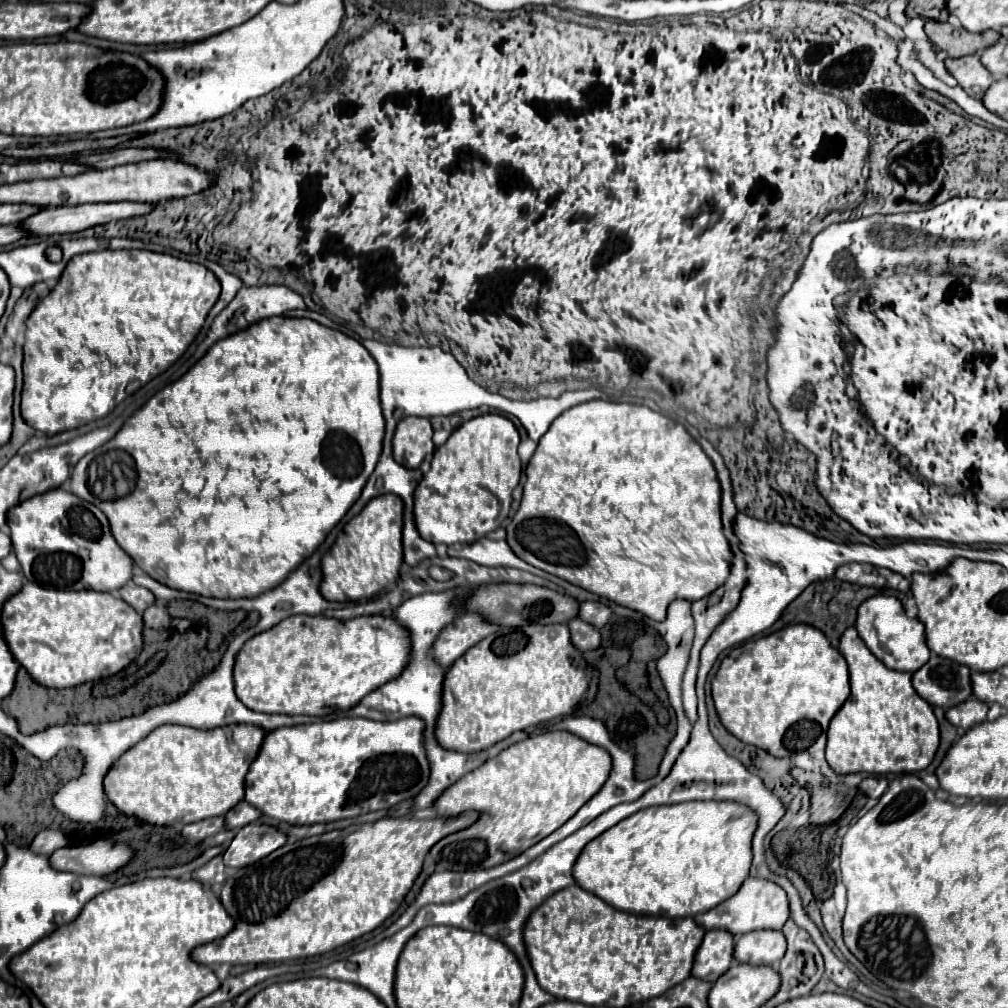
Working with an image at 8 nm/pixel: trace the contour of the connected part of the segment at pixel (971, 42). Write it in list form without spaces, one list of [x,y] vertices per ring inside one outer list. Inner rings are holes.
[[[926,21],[924,31],[932,45],[936,45],[940,51],[948,53],[948,57],[964,57],[970,53],[978,53],[986,49],[988,45],[998,41],[998,31],[986,31],[986,33],[970,33],[962,29],[960,25],[952,25],[950,21]]]

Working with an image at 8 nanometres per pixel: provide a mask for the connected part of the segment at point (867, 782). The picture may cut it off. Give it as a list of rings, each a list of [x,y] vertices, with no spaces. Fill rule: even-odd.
[[[868,777],[860,785],[860,791],[874,799],[880,799],[886,793],[886,789],[888,789],[888,781],[884,777]]]

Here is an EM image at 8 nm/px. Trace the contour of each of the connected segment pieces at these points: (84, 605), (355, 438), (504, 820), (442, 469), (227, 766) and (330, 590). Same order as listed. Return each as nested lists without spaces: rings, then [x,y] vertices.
[[[24,583],[22,591],[16,593],[14,597],[10,597],[10,601],[6,601],[6,605],[2,607],[2,625],[6,625],[6,639],[10,641],[10,649],[12,649],[12,653],[16,653],[20,665],[28,669],[28,673],[34,677],[34,681],[38,681],[40,685],[46,685],[46,687],[54,687],[54,689],[76,687],[86,681],[112,677],[118,671],[126,669],[144,649],[144,619],[142,619],[142,615],[132,605],[128,605],[122,597],[114,597],[110,593],[100,593],[100,591],[56,591],[56,589],[44,589],[42,585],[36,585],[36,583]]]
[[[290,317],[262,319],[218,341],[194,367],[186,371],[186,375],[155,394],[140,409],[138,421],[148,425],[128,427],[124,423],[122,429],[102,445],[102,449],[92,451],[78,461],[72,473],[72,491],[106,513],[118,545],[150,577],[172,589],[204,597],[256,597],[258,593],[280,585],[298,565],[302,565],[360,497],[382,453],[386,427],[380,405],[380,373],[366,347],[338,329],[324,327],[312,319]]]
[[[550,731],[542,733],[530,739],[524,739],[508,749],[504,749],[498,757],[486,761],[486,765],[474,769],[464,779],[454,783],[452,789],[446,789],[442,793],[442,799],[436,801],[438,815],[460,815],[462,811],[480,811],[482,817],[472,825],[472,829],[458,831],[450,837],[444,837],[434,845],[434,849],[426,857],[426,869],[454,869],[454,871],[466,871],[466,869],[488,869],[500,863],[506,863],[526,849],[530,849],[534,843],[542,841],[550,833],[554,833],[558,827],[562,827],[570,817],[578,813],[580,807],[586,805],[606,783],[612,771],[612,757],[604,747],[592,745],[578,735],[570,731]]]
[[[480,415],[460,425],[450,439],[436,449],[432,467],[420,481],[414,493],[414,515],[420,535],[430,543],[470,543],[478,541],[490,531],[496,531],[508,517],[512,505],[512,491],[516,489],[522,473],[522,461],[518,455],[520,435],[514,423],[502,415]]]
[[[234,723],[216,729],[190,729],[180,725],[162,725],[154,729],[134,749],[128,749],[108,771],[104,779],[104,791],[108,799],[126,815],[134,815],[140,822],[152,825],[194,823],[206,817],[226,815],[236,807],[246,793],[246,773],[252,761],[258,757],[266,731],[258,725]]]
[[[386,493],[370,499],[368,505],[344,525],[332,549],[322,557],[322,595],[328,601],[358,601],[396,583],[400,567],[404,565],[402,527],[404,501],[398,495]]]

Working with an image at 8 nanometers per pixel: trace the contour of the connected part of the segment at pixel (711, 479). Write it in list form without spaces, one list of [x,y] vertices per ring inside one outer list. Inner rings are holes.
[[[586,401],[584,405],[576,405],[562,413],[562,417],[556,417],[554,423],[550,425],[548,433],[538,441],[538,449],[532,455],[528,467],[526,467],[526,483],[524,483],[524,495],[518,513],[506,527],[508,531],[508,545],[516,551],[514,543],[522,545],[526,551],[534,553],[538,559],[528,559],[528,555],[518,555],[524,561],[530,561],[530,565],[536,565],[538,569],[544,569],[556,577],[562,577],[578,587],[584,587],[596,595],[602,595],[614,603],[620,603],[624,607],[636,609],[646,613],[648,617],[656,621],[666,619],[668,605],[674,599],[688,599],[688,601],[698,601],[714,589],[718,589],[726,577],[730,575],[730,565],[732,565],[732,549],[730,543],[724,535],[722,519],[720,519],[720,481],[714,469],[712,459],[704,453],[704,449],[698,445],[698,441],[684,429],[682,423],[676,423],[670,417],[664,417],[662,413],[652,411],[646,405],[634,405],[634,403],[612,403],[612,401]]]

